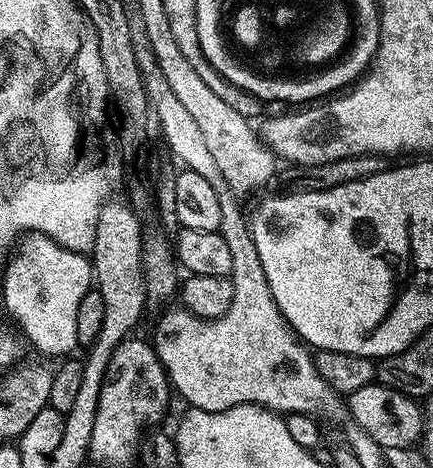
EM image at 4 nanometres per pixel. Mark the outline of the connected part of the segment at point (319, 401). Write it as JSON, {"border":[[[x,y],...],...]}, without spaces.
{"border":[[[138,17],[132,18],[131,21],[131,32],[133,33],[133,53],[137,53],[137,65],[141,69],[141,77],[143,78],[143,84],[145,85],[145,93],[147,98],[151,101],[151,110],[153,112],[154,122],[157,127],[163,130],[163,139],[167,142],[167,147],[176,155],[177,158],[183,162],[186,170],[192,171],[193,173],[201,173],[201,177],[205,177],[205,181],[209,181],[209,185],[213,185],[213,193],[217,193],[217,201],[221,205],[221,221],[223,222],[223,227],[225,228],[225,234],[229,245],[231,246],[231,252],[233,253],[233,269],[231,270],[230,279],[235,283],[235,296],[233,301],[229,305],[229,309],[221,317],[216,319],[200,319],[198,317],[192,318],[191,331],[179,331],[179,315],[175,311],[168,310],[166,313],[168,315],[163,315],[159,319],[159,324],[155,327],[155,339],[153,338],[153,346],[157,357],[161,361],[161,365],[167,370],[167,378],[169,380],[170,386],[173,388],[174,394],[176,396],[180,395],[181,398],[187,402],[187,405],[191,407],[196,407],[197,409],[205,409],[206,411],[224,411],[225,409],[233,409],[237,405],[242,403],[255,403],[259,407],[267,407],[269,410],[276,413],[290,413],[296,411],[297,413],[319,413],[319,410],[326,405],[330,399],[333,399],[333,392],[331,386],[323,380],[322,377],[317,373],[315,368],[315,361],[312,352],[308,350],[306,346],[301,342],[298,335],[291,330],[291,327],[287,323],[286,317],[281,313],[281,309],[277,305],[277,301],[273,301],[273,293],[269,289],[267,284],[267,278],[265,277],[265,269],[261,269],[261,257],[257,257],[257,245],[253,241],[251,236],[251,224],[248,218],[244,215],[241,208],[239,208],[240,200],[237,198],[235,192],[231,191],[225,181],[225,177],[221,177],[221,173],[217,169],[217,165],[213,162],[213,156],[209,154],[209,148],[204,140],[201,133],[201,128],[193,122],[193,117],[184,107],[181,106],[181,101],[178,100],[176,95],[173,93],[173,89],[165,81],[165,76],[161,73],[161,65],[157,65],[157,57],[153,57],[153,49],[149,49],[149,37],[145,37],[145,25]]]}

